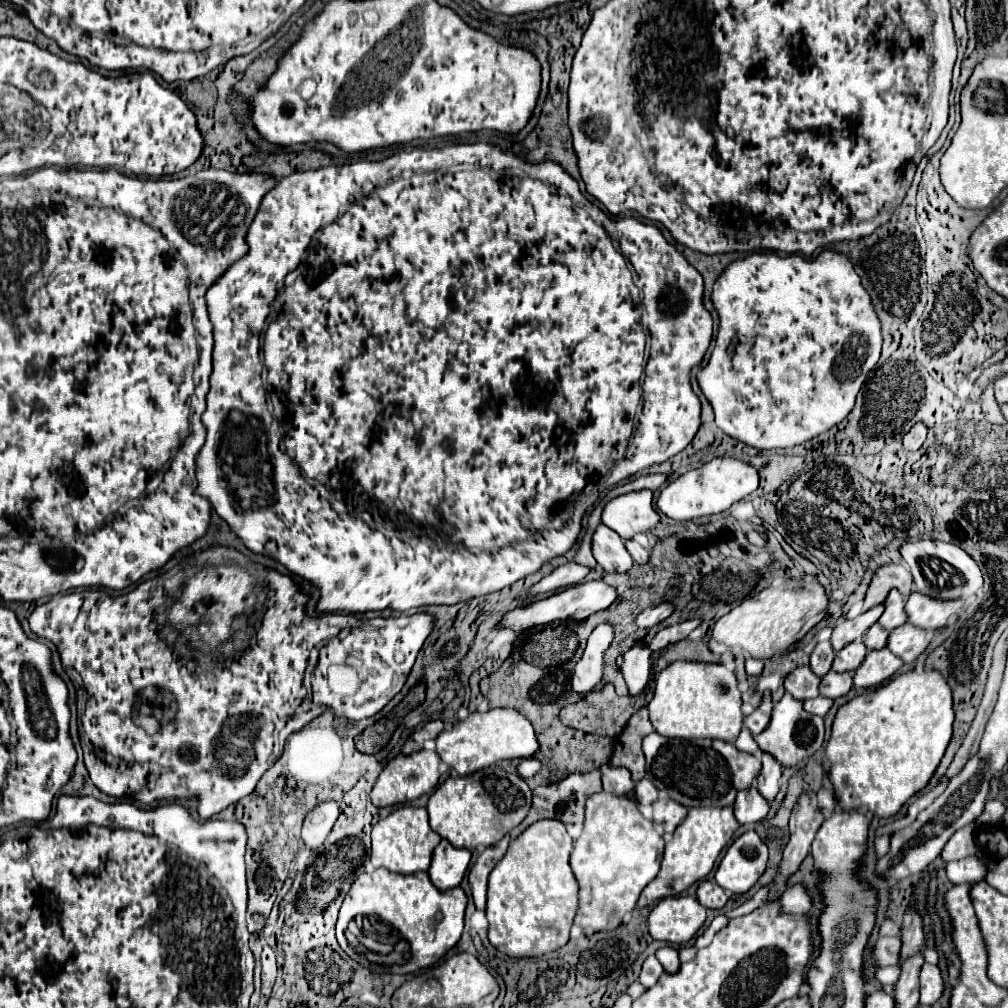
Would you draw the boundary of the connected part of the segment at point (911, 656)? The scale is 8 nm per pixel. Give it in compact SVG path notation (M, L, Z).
M910 622L898 626L898 630L892 630L888 638L888 650L902 658L902 662L906 664L914 662L928 648L928 644L928 632L912 626Z

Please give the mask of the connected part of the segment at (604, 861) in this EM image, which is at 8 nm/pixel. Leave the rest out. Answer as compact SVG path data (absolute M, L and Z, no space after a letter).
M598 792L586 800L584 832L574 842L570 866L580 886L580 908L574 918L570 938L582 930L601 932L616 928L626 912L636 906L644 886L652 882L660 870L664 838L646 820L636 802L626 796Z

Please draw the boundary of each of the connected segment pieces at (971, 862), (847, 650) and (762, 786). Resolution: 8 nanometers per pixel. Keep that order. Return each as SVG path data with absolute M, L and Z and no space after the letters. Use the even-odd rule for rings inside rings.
M976 855L946 864L946 876L955 885L962 883L978 883L986 878L988 868L982 864Z
M860 640L844 646L844 648L836 654L832 670L836 670L836 672L844 672L844 670L854 672L854 670L864 662L866 652L868 652L868 650L866 650L866 646L864 646Z
M762 754L762 770L756 778L756 788L764 796L764 800L768 800L768 804L772 804L780 790L780 772L780 764L770 754Z

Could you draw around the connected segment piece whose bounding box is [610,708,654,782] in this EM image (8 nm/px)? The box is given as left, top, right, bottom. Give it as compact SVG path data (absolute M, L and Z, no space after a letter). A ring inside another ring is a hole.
M640 708L624 728L624 732L616 738L614 744L614 754L610 758L612 766L626 766L632 772L632 780L638 782L644 778L646 772L646 762L642 754L642 741L644 736L654 732L650 720L648 720L648 710Z

